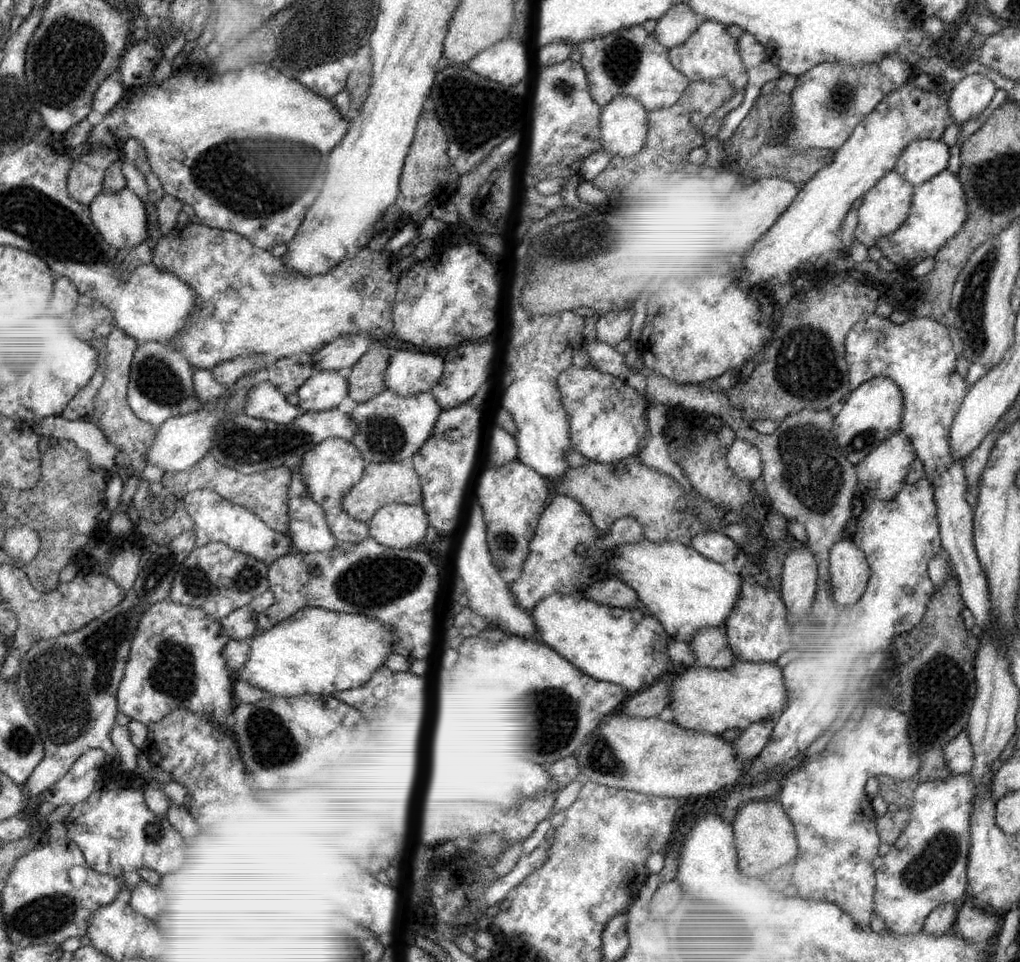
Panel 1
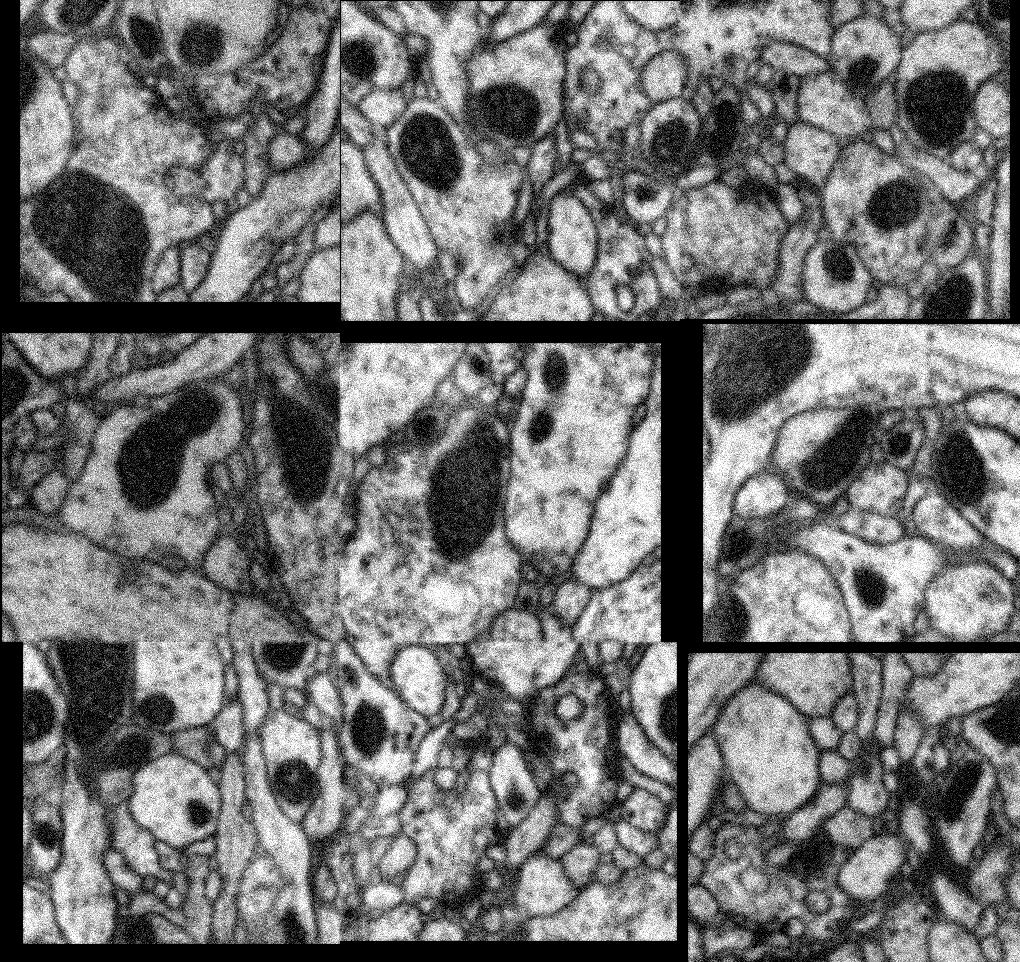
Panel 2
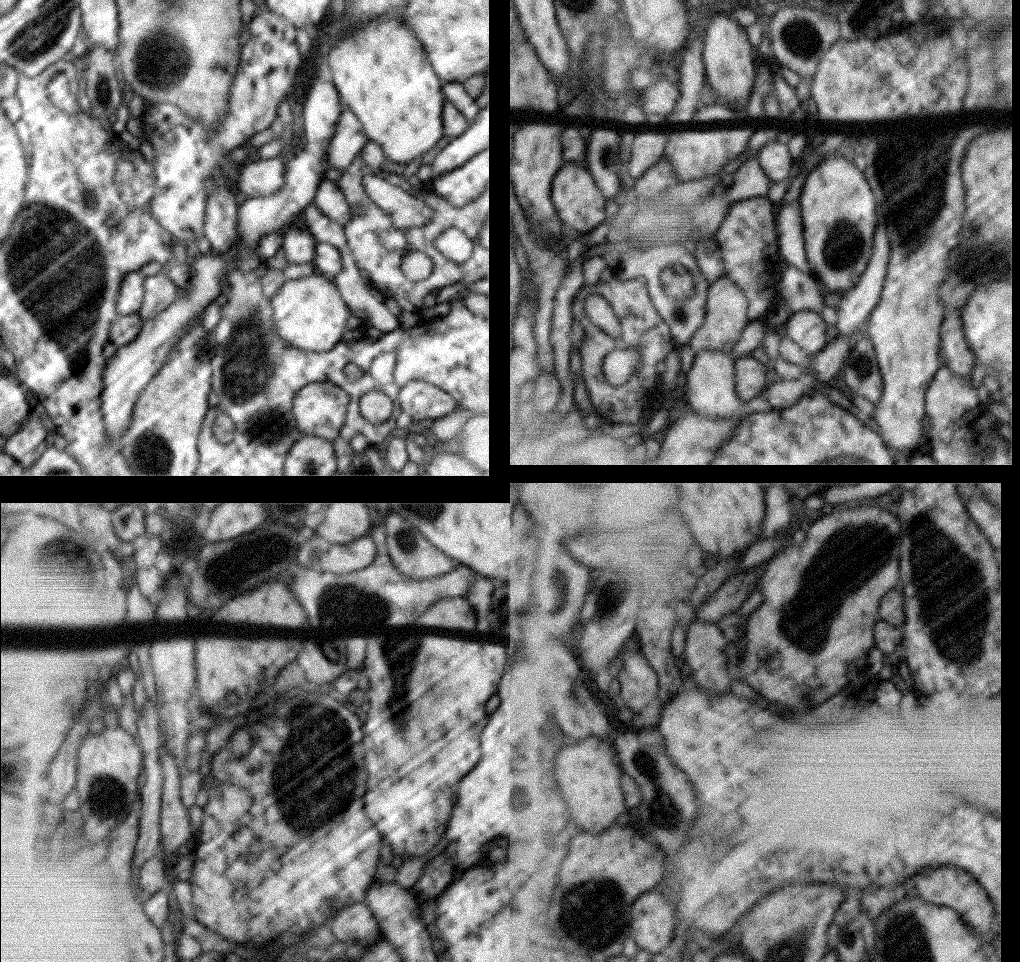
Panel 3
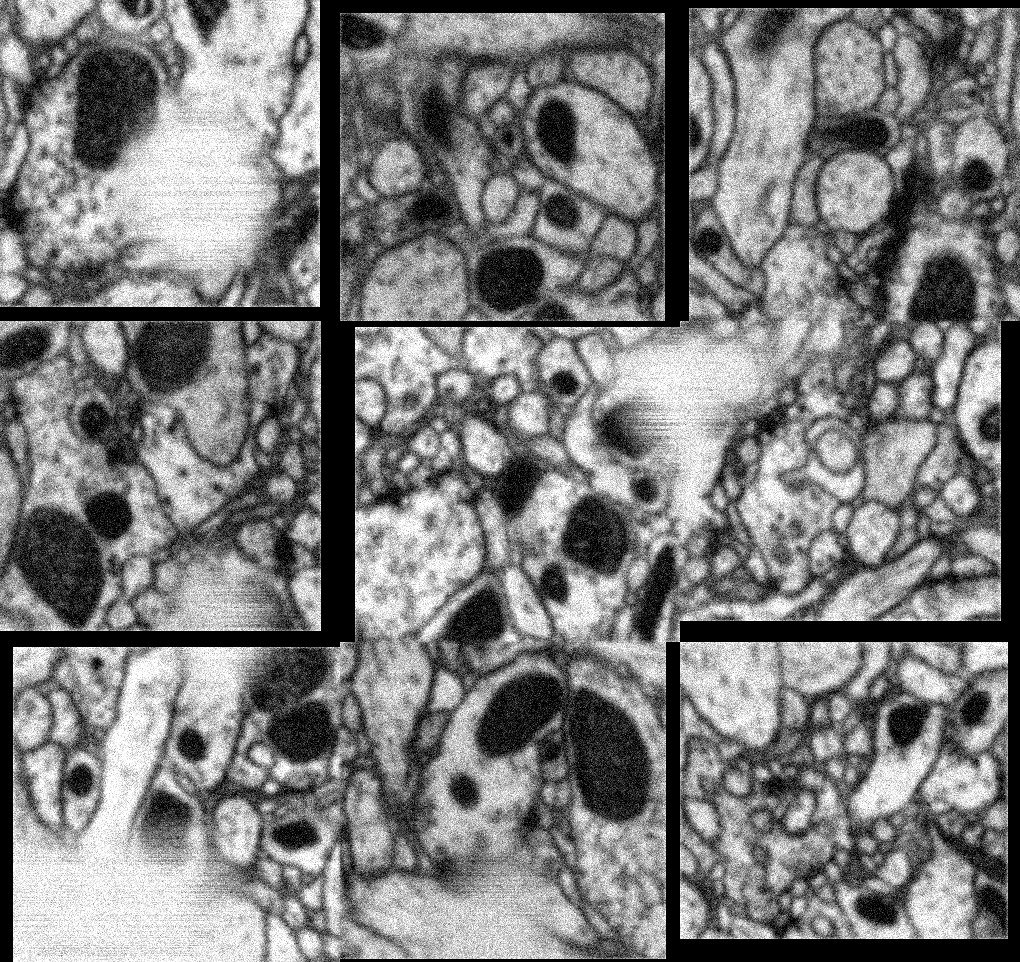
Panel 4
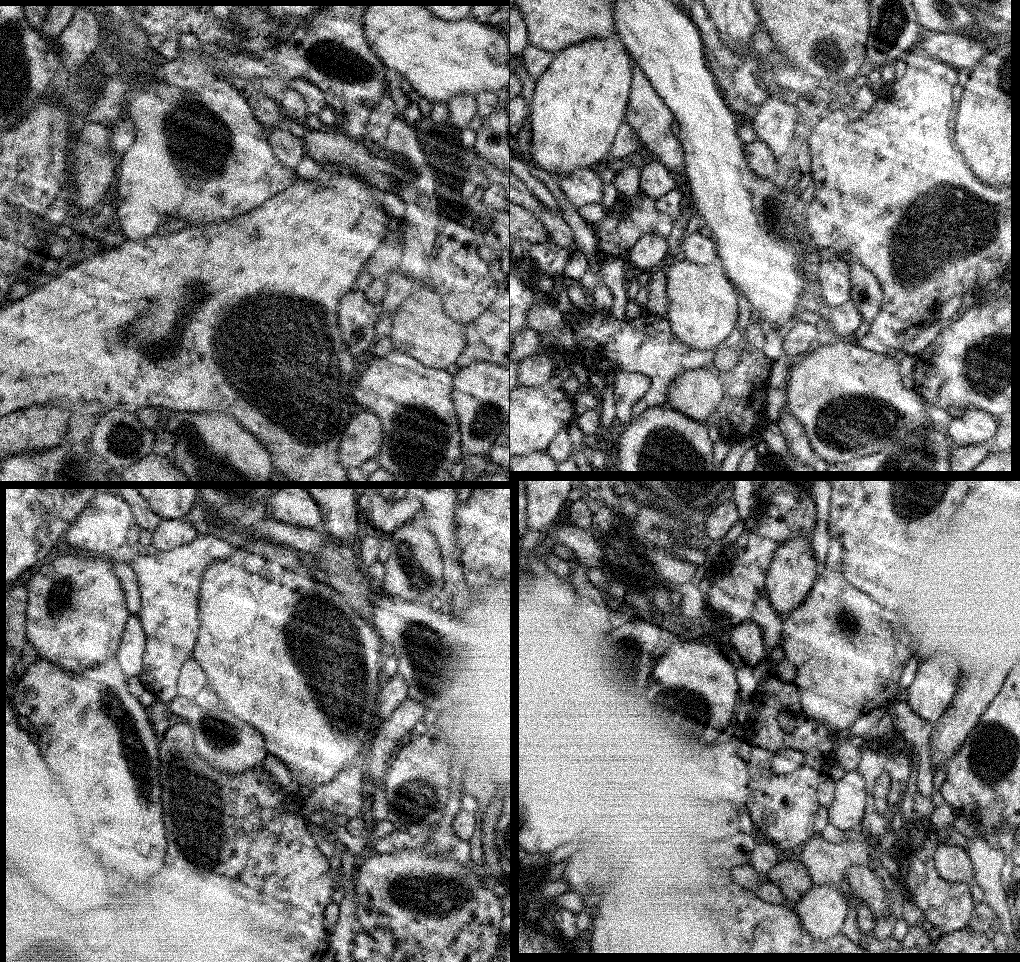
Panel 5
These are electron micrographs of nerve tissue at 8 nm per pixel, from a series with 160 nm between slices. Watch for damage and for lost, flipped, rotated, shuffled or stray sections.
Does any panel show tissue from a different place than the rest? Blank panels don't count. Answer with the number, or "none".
1

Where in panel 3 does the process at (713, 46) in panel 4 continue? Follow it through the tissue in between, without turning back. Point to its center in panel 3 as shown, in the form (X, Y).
(854, 310)

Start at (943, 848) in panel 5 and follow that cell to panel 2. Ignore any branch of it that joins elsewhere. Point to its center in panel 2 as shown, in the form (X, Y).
(400, 855)

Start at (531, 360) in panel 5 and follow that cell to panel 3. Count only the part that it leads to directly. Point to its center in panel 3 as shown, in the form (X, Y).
(424, 402)

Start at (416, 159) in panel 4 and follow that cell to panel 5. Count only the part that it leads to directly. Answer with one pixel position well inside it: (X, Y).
(291, 506)

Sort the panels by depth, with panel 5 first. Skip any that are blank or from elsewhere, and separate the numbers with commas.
5, 2, 3, 4

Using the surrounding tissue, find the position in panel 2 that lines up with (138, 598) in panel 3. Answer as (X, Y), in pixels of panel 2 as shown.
(977, 230)

